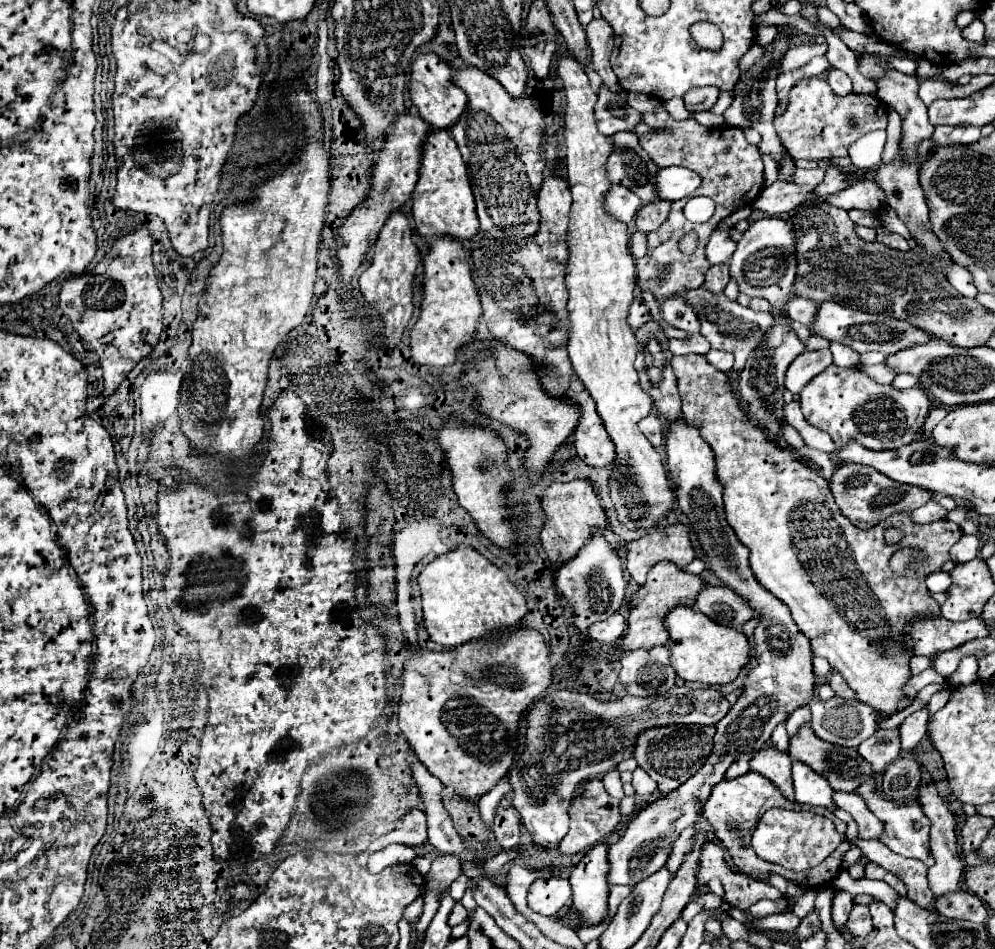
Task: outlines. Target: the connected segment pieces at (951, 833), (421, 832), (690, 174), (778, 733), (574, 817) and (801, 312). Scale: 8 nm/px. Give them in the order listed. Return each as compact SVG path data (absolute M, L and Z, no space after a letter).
M923 787L917 793L917 801L923 809L923 813L929 817L931 821L931 855L935 857L935 865L929 869L929 887L933 891L935 897L953 893L953 891L961 891L961 883L963 883L963 873L965 873L965 859L963 855L957 851L957 837L955 837L955 817L953 813L945 807L943 799L937 795L935 787Z
M411 809L403 815L399 821L399 827L391 833L375 839L371 845L391 845L391 843L403 843L403 845L421 845L427 839L425 829L425 813L421 809Z
M667 167L657 171L655 197L663 201L679 201L691 195L701 185L701 177L695 171L683 167Z
M787 719L781 721L781 725L777 725L777 729L775 729L773 735L771 735L771 741L773 741L773 745L775 745L779 751L785 751L787 741L789 741L789 735L787 735L787 731L785 731L785 723L787 723Z
M591 779L587 783L587 789L585 789L585 797L577 797L573 799L571 803L571 809L569 809L569 833L565 835L565 839L559 843L559 849L561 853L565 855L573 855L573 853L579 853L583 849L589 849L593 847L595 843L599 843L607 833L611 833L619 821L621 821L621 811L619 811L619 799L611 797L601 779Z
M795 297L787 303L785 311L791 319L799 321L799 323L809 323L809 319L813 319L813 311L817 309L817 303L815 301L809 301L809 299L801 299L801 297Z

